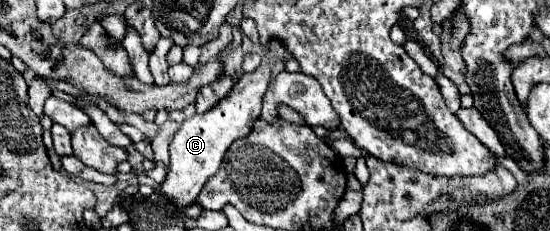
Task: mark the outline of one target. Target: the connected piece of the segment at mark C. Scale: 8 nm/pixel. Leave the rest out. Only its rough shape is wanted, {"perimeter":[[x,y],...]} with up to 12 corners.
{"perimeter":[[265,45],[213,111],[175,133],[159,193],[179,211],[195,203],[229,145],[261,113],[271,67],[291,53]]}

